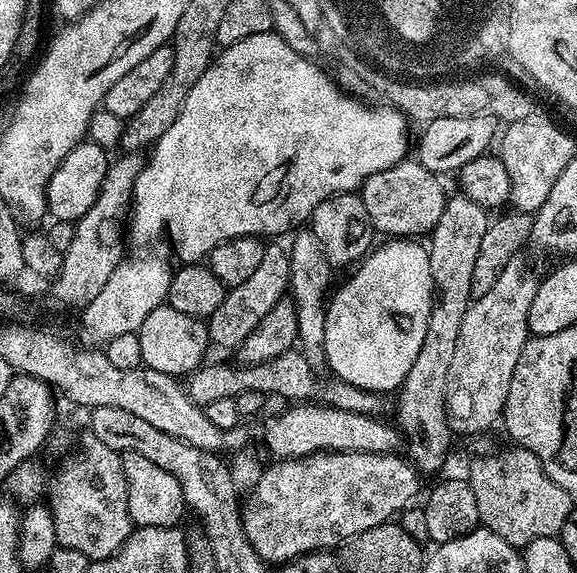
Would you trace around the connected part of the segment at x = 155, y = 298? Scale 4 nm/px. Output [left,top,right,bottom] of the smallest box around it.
[79,257,174,347]

